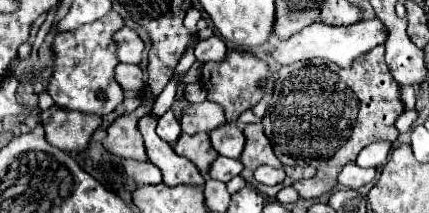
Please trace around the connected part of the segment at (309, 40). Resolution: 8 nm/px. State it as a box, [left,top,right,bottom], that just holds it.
[272,17,386,69]

